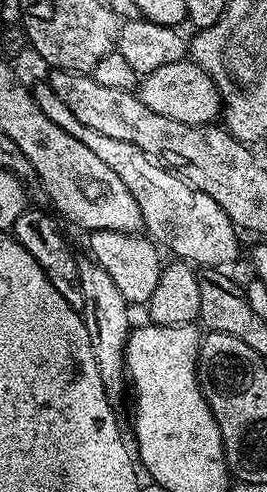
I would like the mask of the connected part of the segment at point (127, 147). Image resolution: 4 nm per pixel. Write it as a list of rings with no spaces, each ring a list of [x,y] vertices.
[[[44,83],[34,89],[34,98],[36,106],[42,111],[42,115],[46,115],[46,119],[50,119],[50,123],[62,127],[66,135],[74,135],[78,143],[86,143],[86,147],[90,147],[90,151],[94,151],[94,155],[98,155],[98,159],[102,159],[102,163],[106,163],[106,167],[110,167],[110,171],[114,171],[114,175],[122,179],[142,211],[147,236],[157,246],[165,250],[168,248],[173,253],[173,258],[196,267],[228,267],[241,256],[240,241],[236,238],[238,227],[232,222],[230,215],[226,215],[226,211],[222,211],[222,207],[218,207],[214,199],[210,199],[210,195],[198,191],[184,178],[177,177],[171,169],[154,163],[153,158],[134,147],[134,143],[110,139],[110,135],[90,131],[86,123],[78,123],[78,119],[74,119],[74,111],[70,111],[70,107],[66,107],[66,103],[58,99],[51,84]]]

